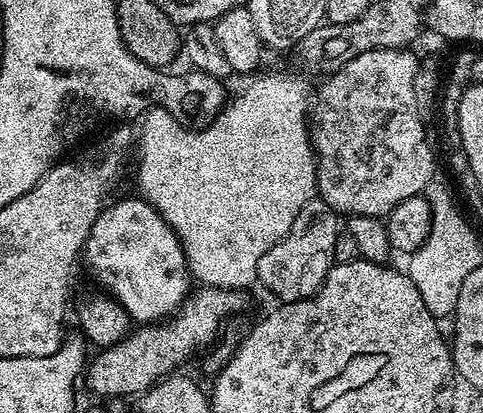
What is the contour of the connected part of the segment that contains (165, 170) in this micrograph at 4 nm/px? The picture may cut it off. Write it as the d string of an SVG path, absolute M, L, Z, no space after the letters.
M272 73L269 75L269 77L264 77L261 79L261 81L256 81L253 83L252 86L249 87L248 90L245 91L244 94L241 95L240 98L237 99L236 102L229 104L227 107L220 110L220 116L216 118L215 121L212 122L210 125L206 125L203 127L185 127L183 125L180 125L176 122L176 120L173 119L169 115L168 112L166 112L164 109L158 109L158 108L151 108L148 110L147 113L144 114L142 118L142 124L144 124L144 130L141 131L141 133L138 133L138 145L140 141L140 185L142 188L145 189L148 194L146 194L146 200L149 205L154 206L156 210L162 215L162 219L165 221L166 224L170 226L170 228L175 231L176 238L180 240L180 245L184 248L184 258L188 261L188 272L191 274L193 278L196 277L198 280L200 280L199 284L201 286L207 287L210 285L214 285L218 287L219 289L238 289L243 290L245 288L244 285L248 285L257 280L257 273L256 268L259 265L259 260L262 259L262 255L264 255L266 252L270 251L272 247L276 243L278 243L283 237L287 234L288 231L290 231L291 224L294 223L295 216L298 215L299 211L302 210L302 207L304 204L306 204L307 201L311 201L314 197L314 194L316 193L316 155L312 152L312 138L310 136L310 125L309 122L306 120L306 118L309 116L310 113L310 89L308 93L308 85L306 82L303 81L302 78L299 77L296 73Z

